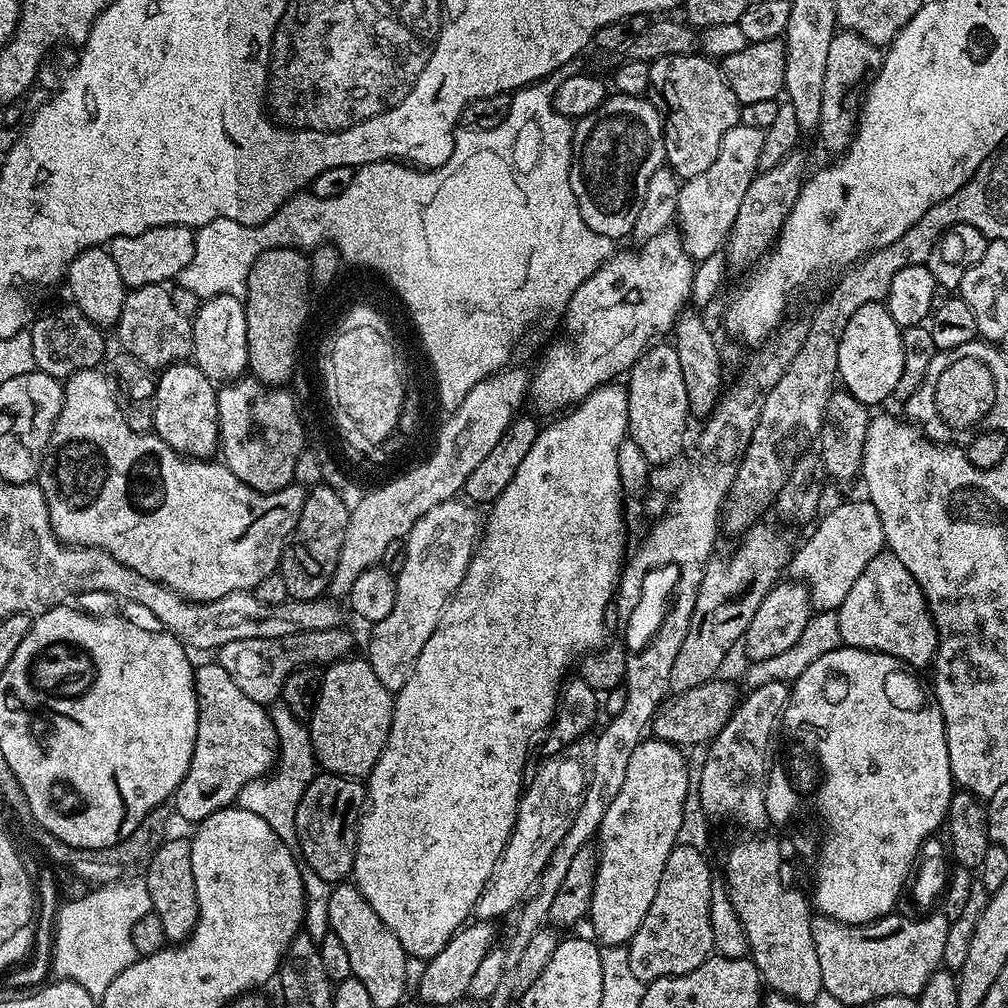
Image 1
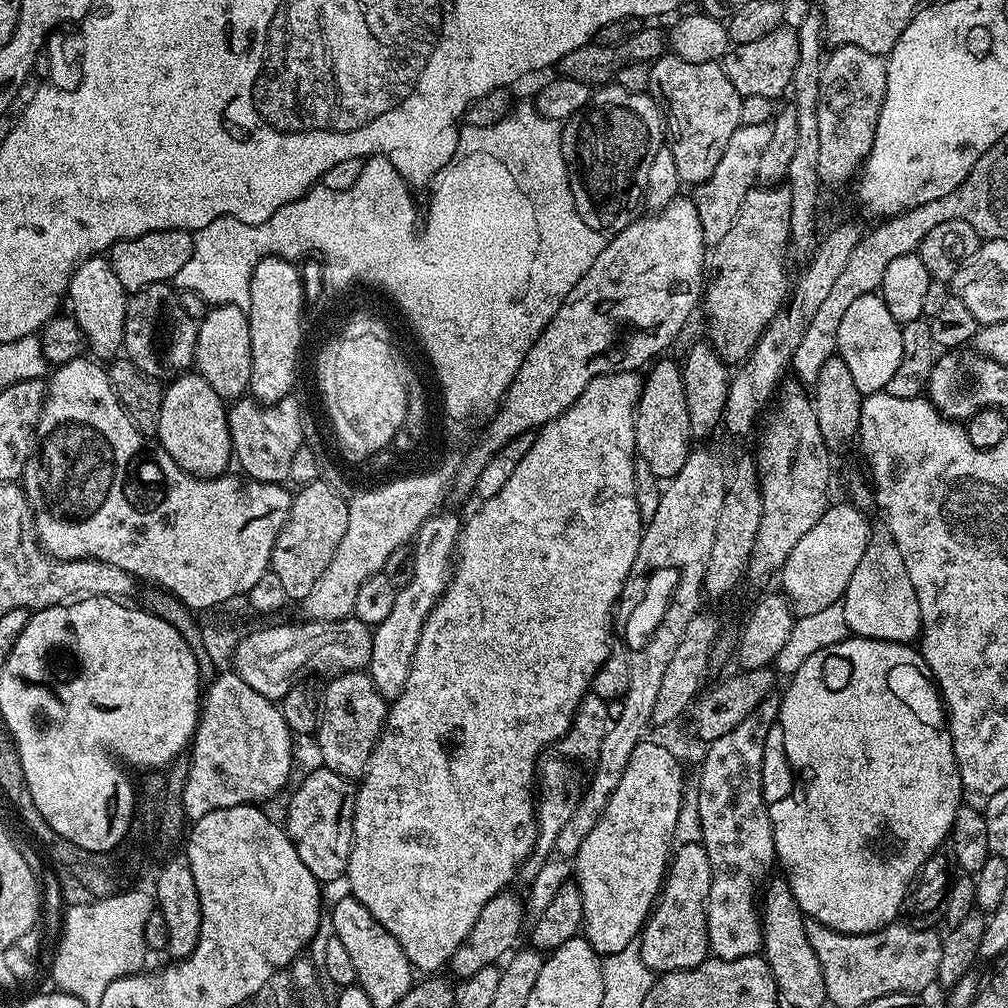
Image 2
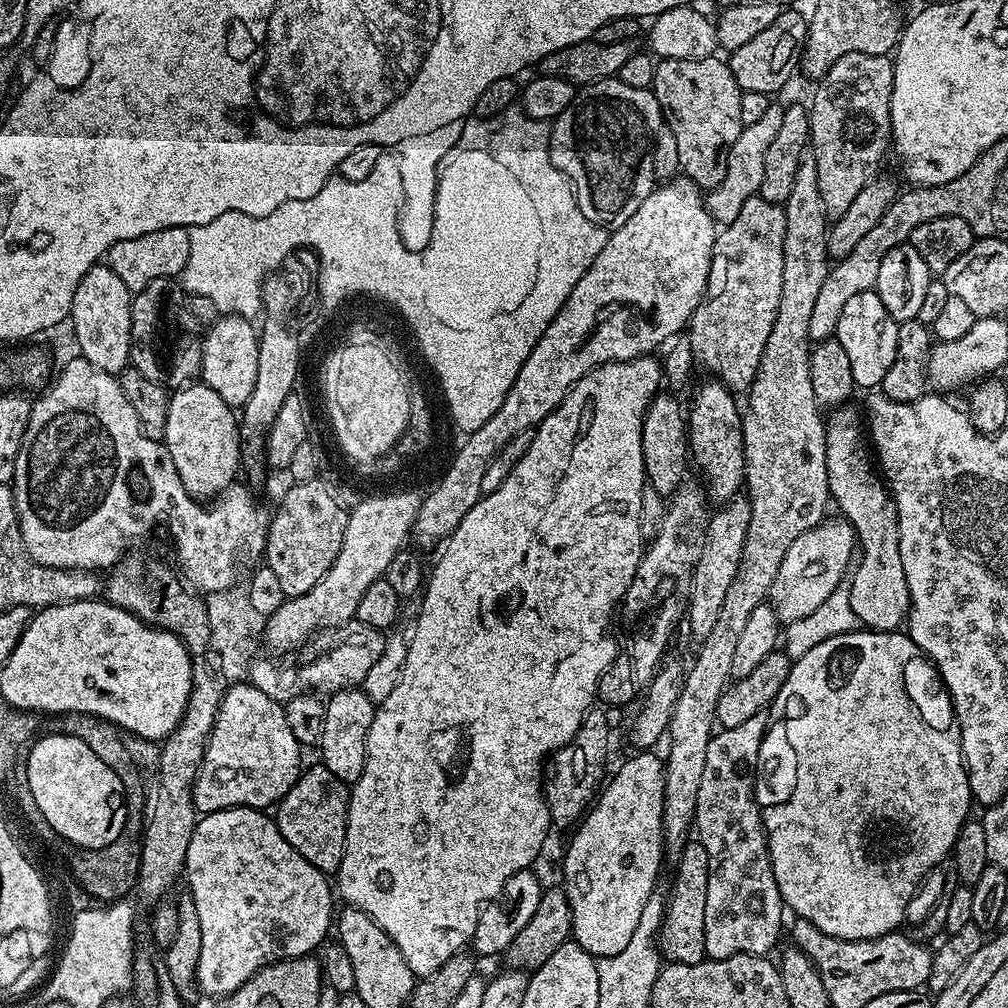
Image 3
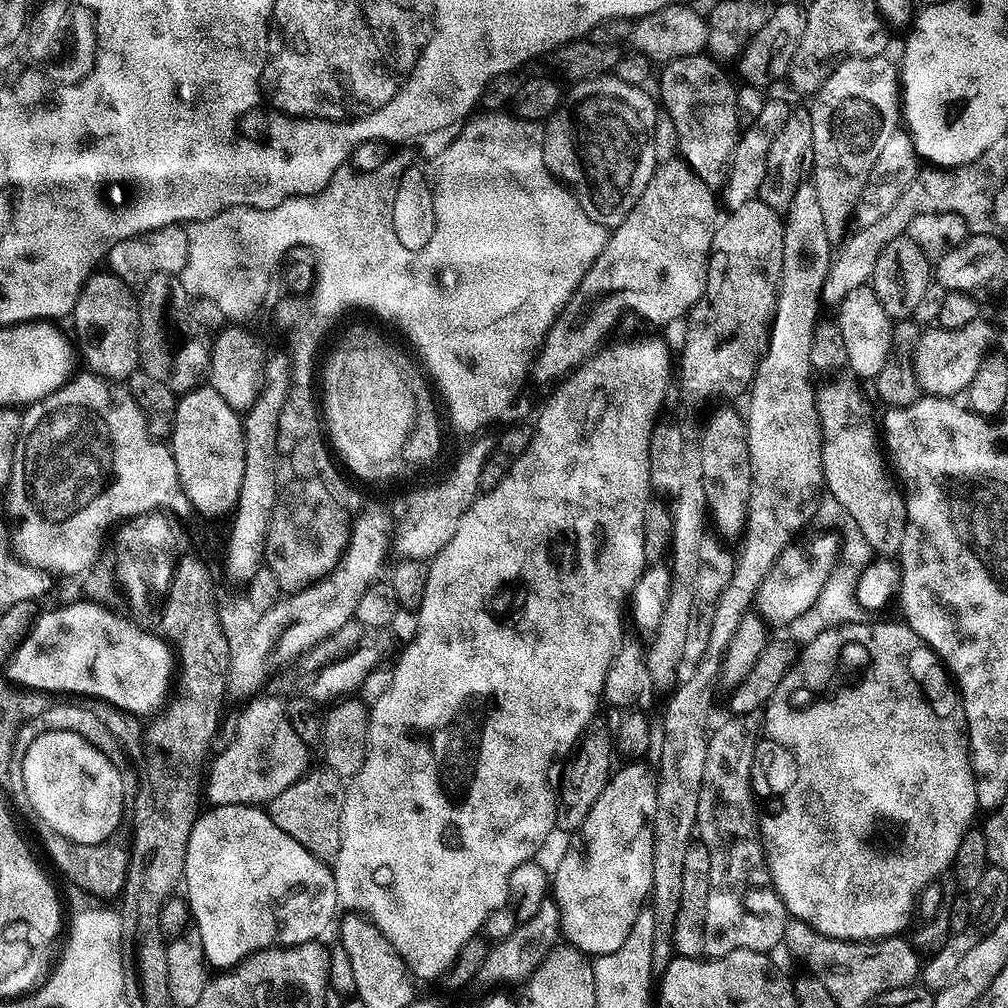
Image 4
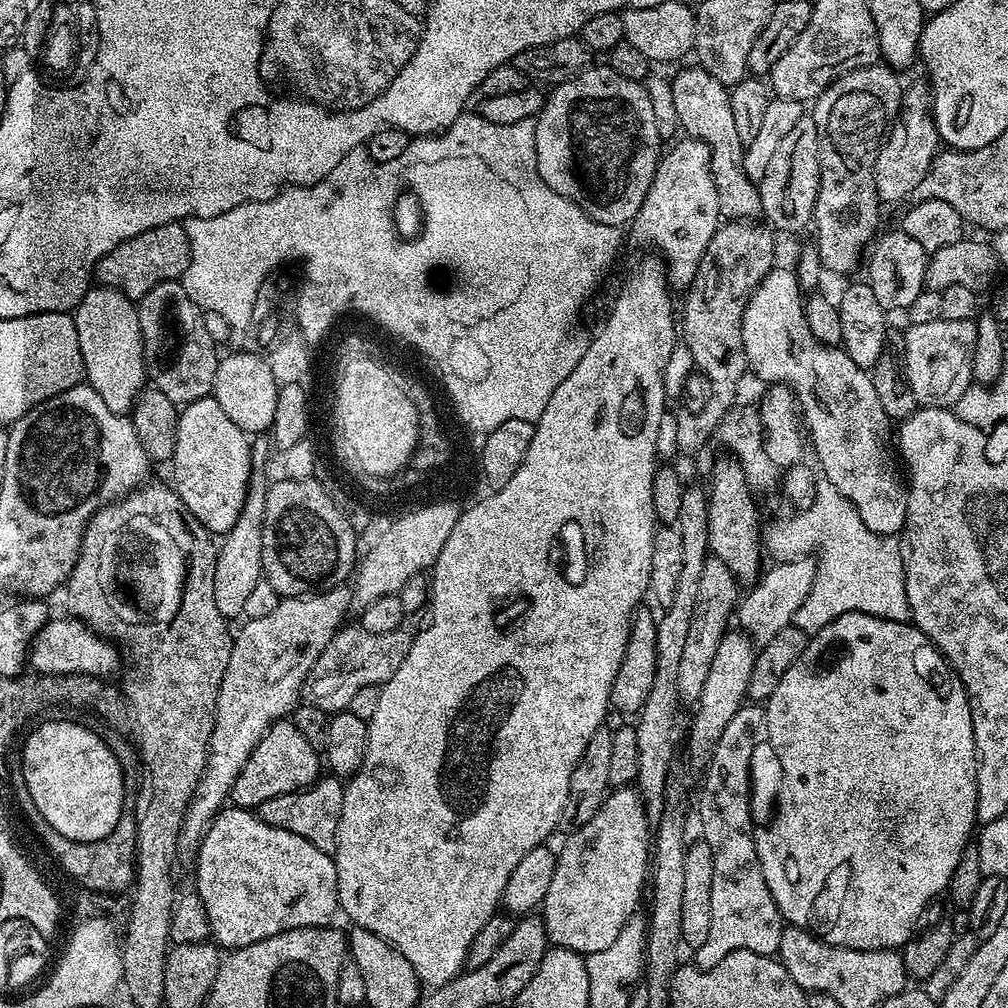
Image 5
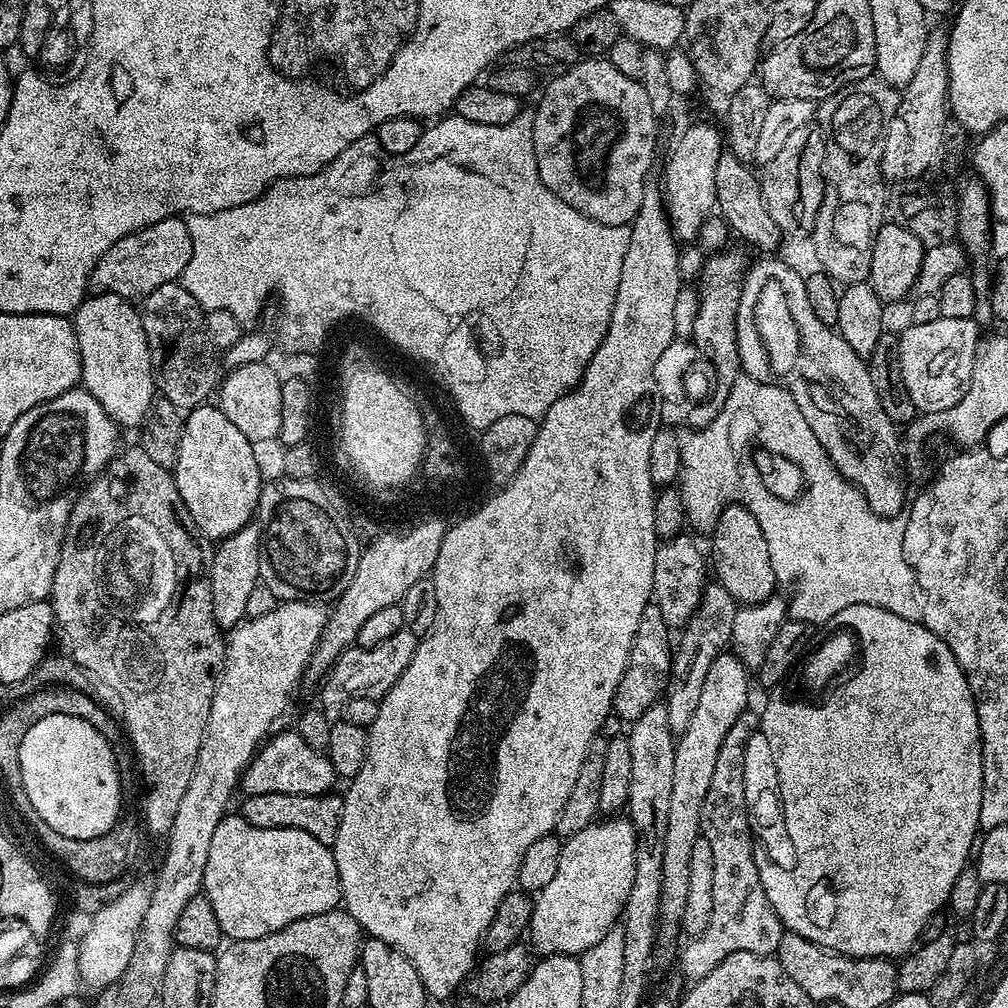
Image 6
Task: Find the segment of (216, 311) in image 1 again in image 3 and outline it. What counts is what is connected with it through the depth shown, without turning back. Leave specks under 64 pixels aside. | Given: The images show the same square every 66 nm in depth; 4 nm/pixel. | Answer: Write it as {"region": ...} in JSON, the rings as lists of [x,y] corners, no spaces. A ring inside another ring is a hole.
{"region":[[[224,314],[217,319],[216,323],[207,329],[208,337],[203,337],[202,343],[204,349],[202,350],[202,362],[200,363],[200,376],[203,383],[210,386],[210,390],[214,390],[214,394],[218,394],[218,398],[222,398],[222,402],[226,402],[234,410],[243,409],[244,403],[250,398],[250,393],[254,391],[254,382],[258,382],[258,346],[260,345],[260,337],[258,335],[257,325],[252,325],[253,321],[246,316],[233,316],[231,314]]]}

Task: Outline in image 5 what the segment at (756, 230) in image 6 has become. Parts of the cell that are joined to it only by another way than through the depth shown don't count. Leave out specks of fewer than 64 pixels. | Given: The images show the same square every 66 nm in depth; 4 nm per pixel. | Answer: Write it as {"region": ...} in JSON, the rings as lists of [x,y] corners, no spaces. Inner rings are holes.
{"region":[[[699,66],[684,68],[671,77],[674,94],[674,110],[679,127],[689,137],[706,142],[710,146],[710,170],[714,186],[718,190],[718,206],[725,221],[747,220],[761,215],[760,189],[744,169],[745,144],[738,138],[734,126],[734,110],[730,110],[730,92],[714,74]]]}

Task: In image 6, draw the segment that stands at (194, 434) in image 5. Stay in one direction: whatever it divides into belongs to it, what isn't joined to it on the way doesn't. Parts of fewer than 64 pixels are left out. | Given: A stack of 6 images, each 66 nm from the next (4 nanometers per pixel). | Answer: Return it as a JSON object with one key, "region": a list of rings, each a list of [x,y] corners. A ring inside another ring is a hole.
{"region":[[[205,402],[184,416],[174,475],[178,494],[182,494],[182,502],[186,502],[186,510],[190,510],[190,518],[194,518],[198,530],[209,540],[219,542],[253,523],[260,503],[262,479],[252,441],[222,414],[220,407],[210,405]]]}

